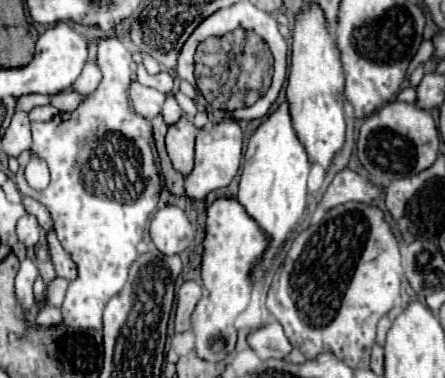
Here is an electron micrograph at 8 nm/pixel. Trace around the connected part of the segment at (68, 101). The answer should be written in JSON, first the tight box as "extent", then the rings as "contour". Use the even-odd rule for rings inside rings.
{"extent":[50,91,82,111],"contour":[[[62,91],[62,93],[56,93],[50,97],[50,103],[54,107],[58,107],[60,111],[74,111],[80,101],[82,101],[82,95],[74,93],[74,91]]]}

